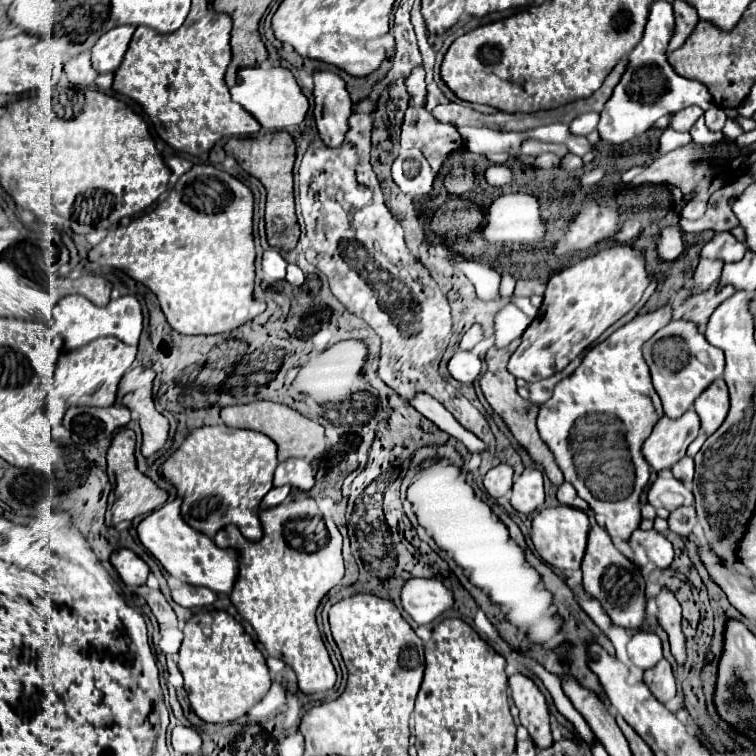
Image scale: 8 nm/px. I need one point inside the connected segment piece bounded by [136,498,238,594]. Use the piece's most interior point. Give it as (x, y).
(186, 554)

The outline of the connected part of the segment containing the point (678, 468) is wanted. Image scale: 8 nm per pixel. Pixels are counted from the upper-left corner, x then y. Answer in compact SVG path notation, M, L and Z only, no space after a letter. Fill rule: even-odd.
M684 456L678 464L672 466L672 474L674 474L674 478L678 478L684 484L692 482L692 478L694 478L694 460L690 456Z

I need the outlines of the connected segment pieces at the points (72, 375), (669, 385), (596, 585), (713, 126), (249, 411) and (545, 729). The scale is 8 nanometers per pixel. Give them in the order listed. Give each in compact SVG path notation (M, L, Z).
M98 338L78 350L60 354L54 372L54 392L46 398L46 418L62 418L68 406L112 406L124 372L136 358L136 348L114 338Z
M672 320L666 328L662 328L652 340L650 340L652 348L668 348L672 350L670 358L646 358L648 366L650 366L650 374L652 374L652 382L654 388L662 400L664 412L668 418L680 418L688 408L692 408L694 400L716 380L722 376L724 372L724 352L714 348L712 344L708 344L708 340L704 338L702 332L698 332L698 328L694 328L694 324L686 324L686 322L678 322Z
M594 524L588 534L588 546L582 560L582 572L584 572L584 588L590 596L594 596L606 614L612 618L616 626L622 628L638 628L644 620L644 578L640 576L638 568L620 554L620 550L612 544L608 532Z
M712 106L710 110L706 110L706 112L704 112L704 116L706 116L706 126L708 126L710 130L722 130L722 128L724 128L726 114L724 114L724 110L722 110L722 108Z
M258 400L258 402L250 402L250 404L242 404L242 406L226 406L226 408L222 408L220 418L224 420L224 424L228 428L256 430L256 432L262 432L268 438L272 438L278 446L278 460L280 462L290 458L290 456L318 458L326 450L326 446L324 446L324 428L320 424L308 420L300 412L284 406L284 404Z
M512 674L508 680L512 690L512 700L520 710L520 724L530 732L538 748L552 746L550 714L544 694L532 682L532 678L524 674Z

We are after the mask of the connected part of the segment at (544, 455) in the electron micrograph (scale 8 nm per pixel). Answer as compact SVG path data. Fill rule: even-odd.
M514 340L514 342L512 342L510 346L506 346L506 348L494 348L494 346L492 346L492 348L488 350L488 354L486 354L486 364L488 364L488 368L486 368L486 372L482 372L482 376L480 376L480 386L482 386L482 392L484 392L486 400L490 402L492 410L494 410L496 414L500 414L500 418L508 424L508 428L512 430L514 438L528 450L530 458L532 458L536 464L540 464L540 466L544 468L544 472L546 472L546 476L550 478L550 482L552 482L554 486L560 486L560 484L564 482L562 470L558 468L558 464L556 464L556 460L554 460L550 448L542 442L540 434L538 434L538 430L536 430L538 404L532 404L530 400L524 400L524 398L516 392L516 378L506 370L506 364L508 364L512 352L518 348L518 344L520 344L520 340Z

